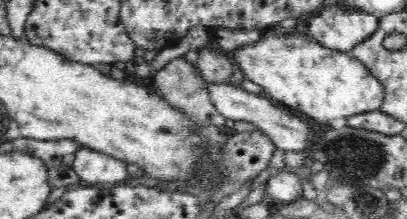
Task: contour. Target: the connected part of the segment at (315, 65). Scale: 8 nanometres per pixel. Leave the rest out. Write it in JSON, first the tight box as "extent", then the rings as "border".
{"extent":[234,28,384,124],"border":[[[300,28],[296,33],[265,33],[261,40],[234,50],[234,58],[251,82],[263,87],[264,95],[274,104],[310,121],[328,124],[335,118],[346,118],[380,110],[384,104],[384,88],[368,66],[351,53],[333,50],[311,39]]]}

